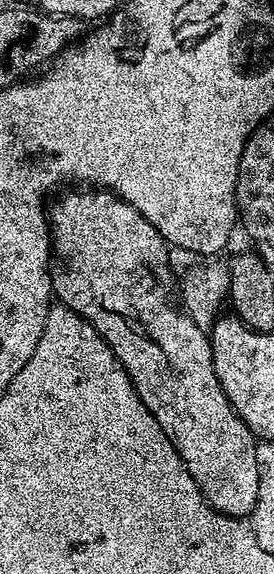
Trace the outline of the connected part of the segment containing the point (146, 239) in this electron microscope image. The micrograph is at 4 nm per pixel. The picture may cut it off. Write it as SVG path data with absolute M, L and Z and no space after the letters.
M71 190L74 191L63 198L55 197L48 210L54 257L50 268L53 297L61 305L75 310L85 322L91 322L108 348L112 348L116 360L134 385L134 391L176 448L192 480L196 480L206 497L206 503L232 518L245 519L253 515L258 499L256 439L244 420L240 420L238 413L230 407L224 388L220 388L207 331L179 309L175 299L174 302L170 299L174 274L169 270L171 251L168 243L144 216L140 216L140 212L136 212L136 208L132 208L132 204L123 202L109 190Z

